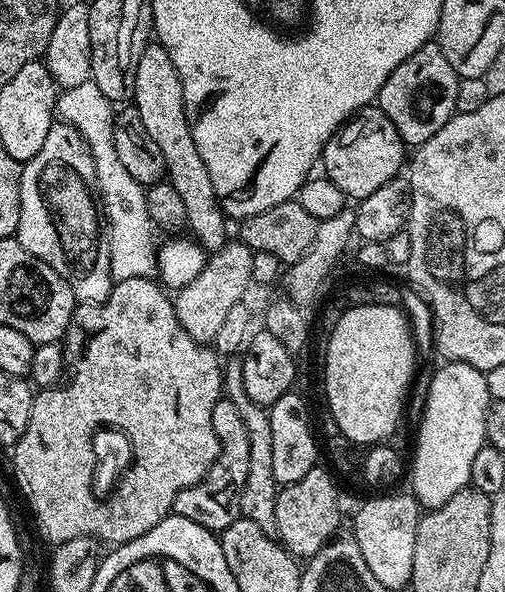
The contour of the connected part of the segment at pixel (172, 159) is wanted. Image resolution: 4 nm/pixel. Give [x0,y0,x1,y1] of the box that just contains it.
[134,41,230,253]

